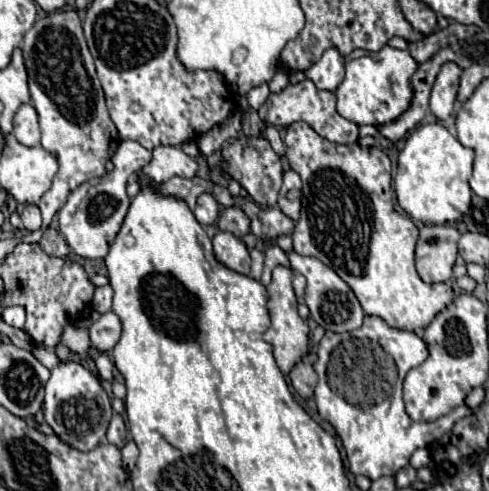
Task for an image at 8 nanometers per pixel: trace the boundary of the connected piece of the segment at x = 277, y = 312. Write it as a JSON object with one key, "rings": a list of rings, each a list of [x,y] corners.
{"rings":[[[277,266],[273,270],[273,280],[267,286],[267,292],[269,292],[267,308],[271,314],[271,328],[265,332],[265,340],[273,346],[275,360],[285,374],[289,374],[293,364],[299,362],[309,352],[309,326],[297,314],[297,300],[295,300],[295,292],[293,292],[293,276],[295,274],[291,268]]]}

